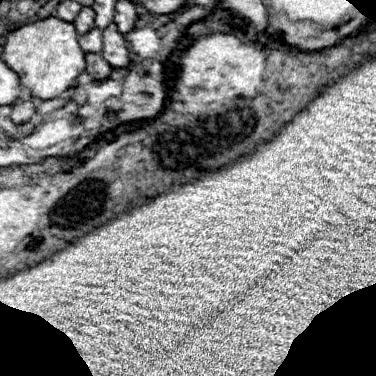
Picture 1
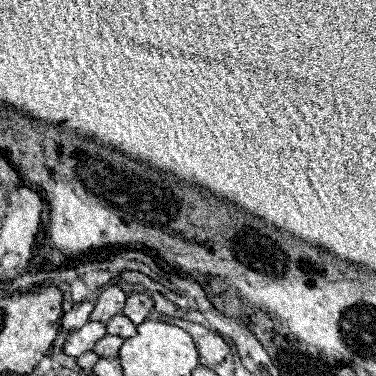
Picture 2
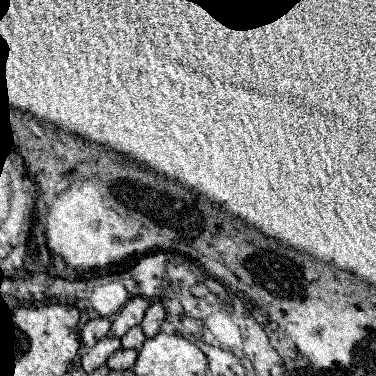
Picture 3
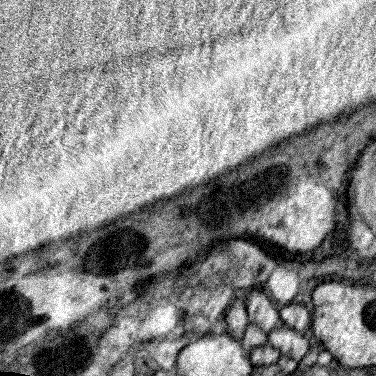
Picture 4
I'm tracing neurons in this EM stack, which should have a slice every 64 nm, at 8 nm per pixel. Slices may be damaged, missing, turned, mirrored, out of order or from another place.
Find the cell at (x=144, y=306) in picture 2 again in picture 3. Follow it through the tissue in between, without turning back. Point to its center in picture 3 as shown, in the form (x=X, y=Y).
(x=152, y=322)

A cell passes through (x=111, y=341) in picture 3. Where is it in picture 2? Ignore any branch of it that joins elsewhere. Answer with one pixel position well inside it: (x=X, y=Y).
(x=80, y=342)

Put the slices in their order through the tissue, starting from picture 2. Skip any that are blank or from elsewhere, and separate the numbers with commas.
2, 1, 4, 3

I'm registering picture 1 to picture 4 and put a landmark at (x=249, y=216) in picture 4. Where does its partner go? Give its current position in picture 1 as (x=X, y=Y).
(x=189, y=121)

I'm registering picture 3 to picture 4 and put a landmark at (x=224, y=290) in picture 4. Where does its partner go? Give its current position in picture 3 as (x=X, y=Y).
(x=169, y=297)

